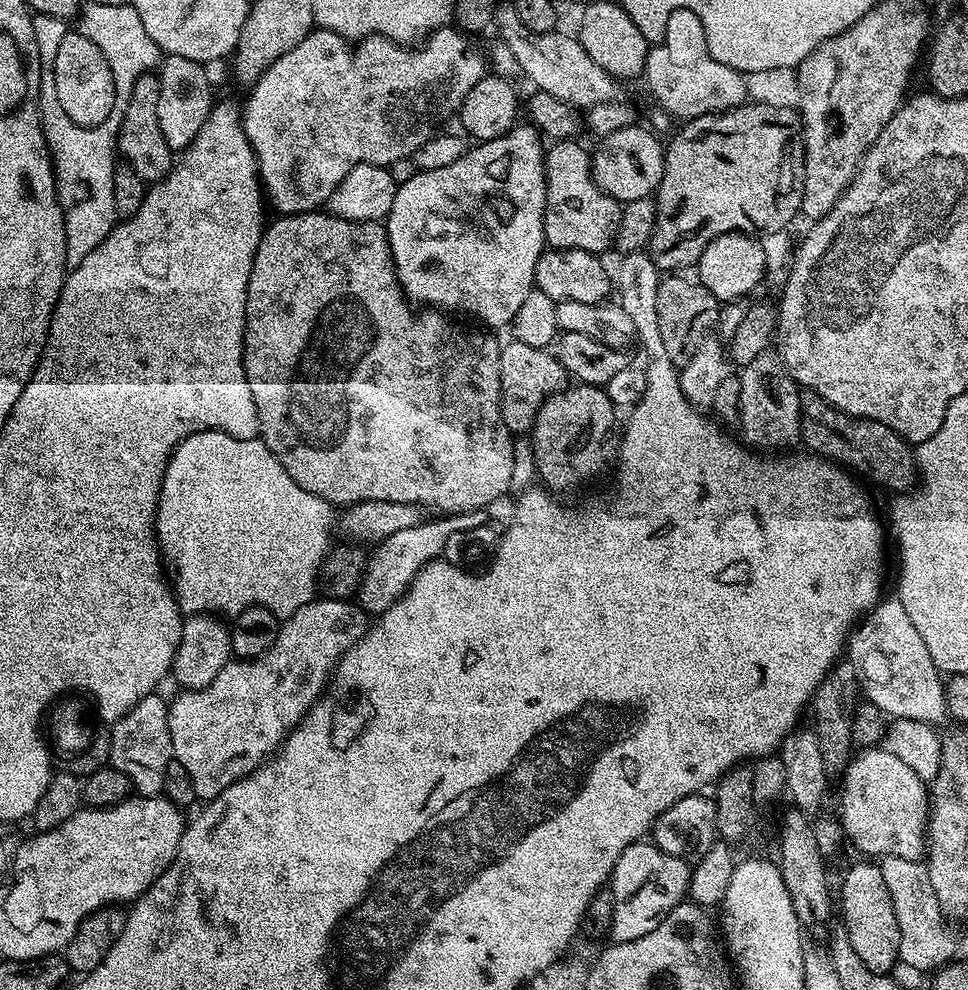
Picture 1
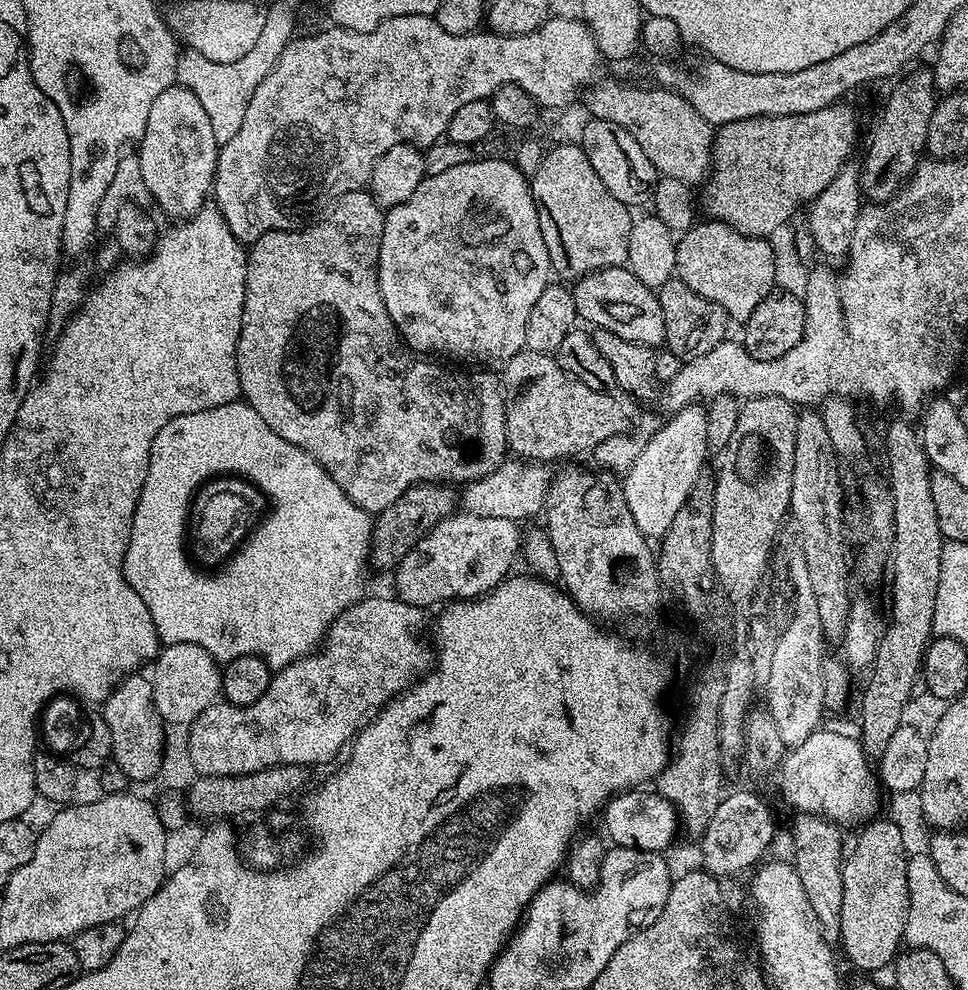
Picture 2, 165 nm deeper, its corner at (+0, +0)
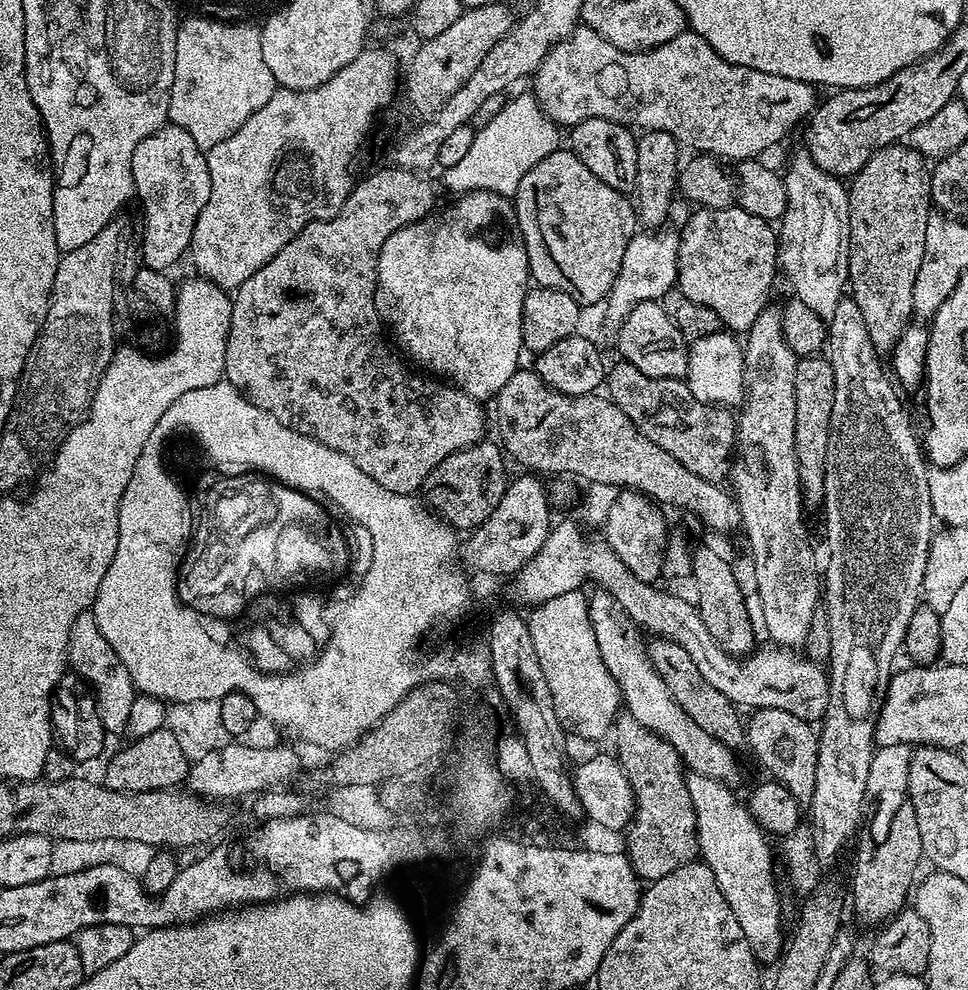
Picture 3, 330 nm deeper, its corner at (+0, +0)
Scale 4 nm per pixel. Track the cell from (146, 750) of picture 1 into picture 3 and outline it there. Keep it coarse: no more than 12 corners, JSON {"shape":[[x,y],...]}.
{"shape":[[90,610],[68,664],[96,697],[105,733],[127,733],[138,693]]}

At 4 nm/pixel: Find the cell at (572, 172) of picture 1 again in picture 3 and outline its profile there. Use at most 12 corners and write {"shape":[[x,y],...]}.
{"shape":[[571,150],[518,182],[539,287],[607,301],[633,201]]}

